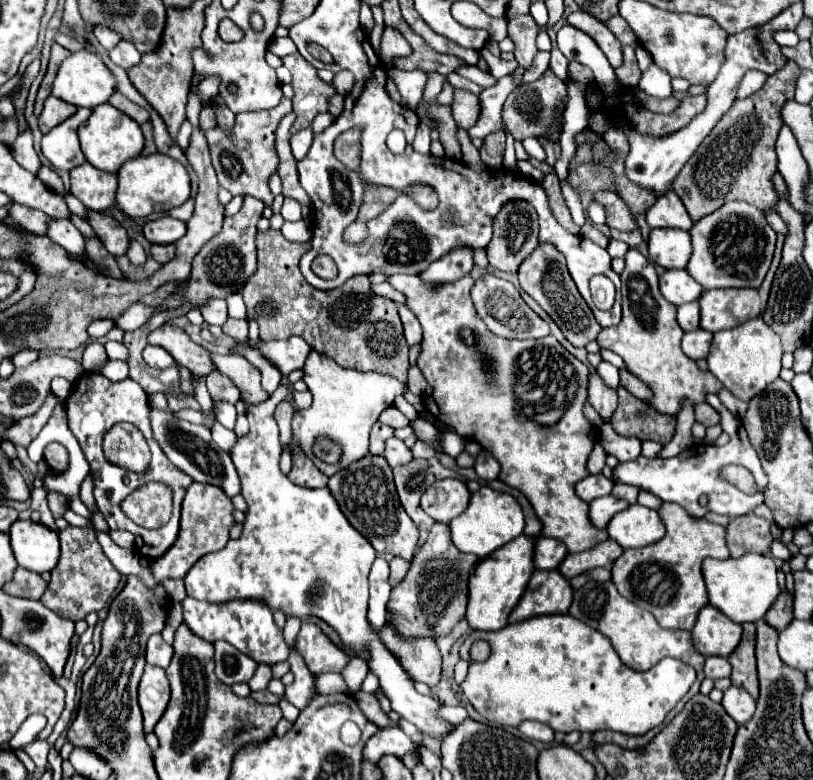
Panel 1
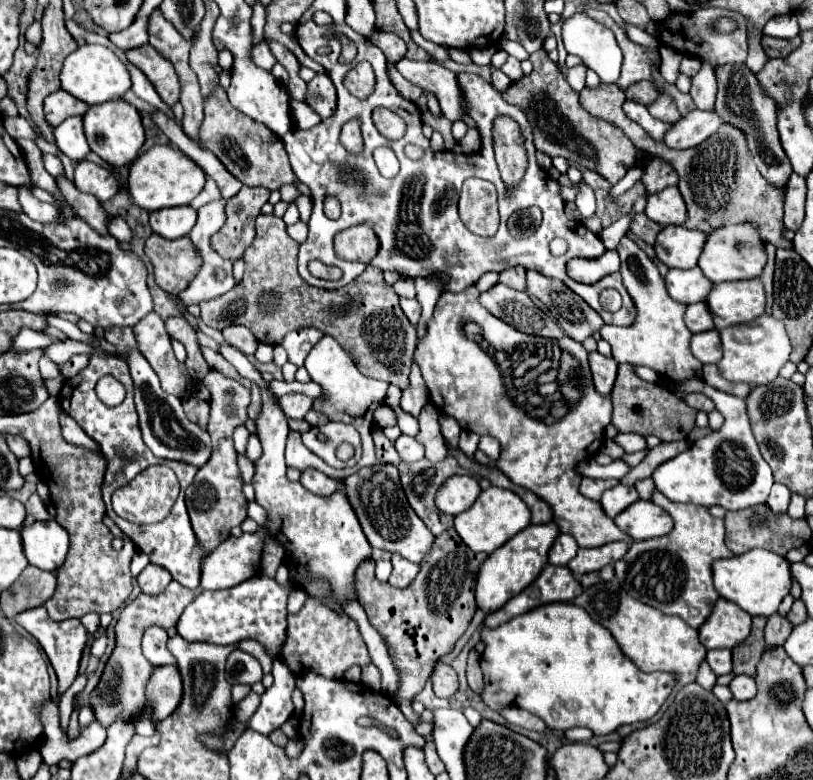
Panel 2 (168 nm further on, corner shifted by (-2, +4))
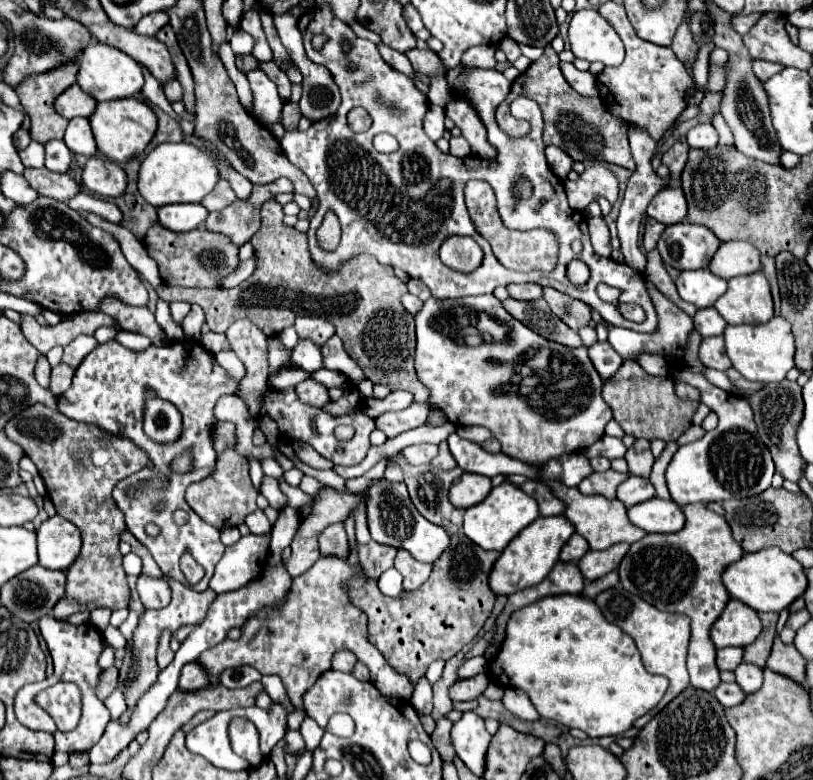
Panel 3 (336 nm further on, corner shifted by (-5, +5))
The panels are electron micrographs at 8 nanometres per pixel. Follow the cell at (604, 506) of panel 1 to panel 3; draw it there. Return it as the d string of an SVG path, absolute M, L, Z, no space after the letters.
M629 476L623 484L619 484L617 488L617 498L627 506L635 506L639 502L651 500L655 496L655 488L649 484L649 478L641 478L641 476Z

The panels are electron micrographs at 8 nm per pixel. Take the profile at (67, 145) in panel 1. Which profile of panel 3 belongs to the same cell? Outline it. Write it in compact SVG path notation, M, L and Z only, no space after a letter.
M73 118L69 120L69 126L65 130L65 144L73 154L85 154L85 156L93 156L97 154L97 146L95 146L95 138L89 126L87 118Z

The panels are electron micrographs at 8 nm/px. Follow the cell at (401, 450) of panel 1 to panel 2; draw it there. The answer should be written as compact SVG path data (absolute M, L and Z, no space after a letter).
M400 435L396 441L394 441L394 447L400 455L402 461L418 461L424 457L424 447L412 439L412 437L406 437L406 435Z

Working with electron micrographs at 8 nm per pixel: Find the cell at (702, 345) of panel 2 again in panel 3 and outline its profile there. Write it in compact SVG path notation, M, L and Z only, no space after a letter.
M713 336L713 338L705 338L699 346L699 360L707 366L707 368L715 368L715 370L729 370L731 368L731 360L727 358L725 352L725 342L723 336Z

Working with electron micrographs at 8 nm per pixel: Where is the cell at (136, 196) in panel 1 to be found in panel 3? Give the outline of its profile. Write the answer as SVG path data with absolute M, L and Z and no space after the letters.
M185 142L159 144L155 150L149 152L139 170L139 192L155 208L177 202L201 202L203 196L207 196L217 182L219 170L215 160L211 160L211 156L199 146Z

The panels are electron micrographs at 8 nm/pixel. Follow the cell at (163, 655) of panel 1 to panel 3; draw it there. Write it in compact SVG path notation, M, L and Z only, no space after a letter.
M163 632L161 642L159 642L159 650L157 650L157 664L161 670L167 668L175 656L175 652L169 648L169 640L171 640L171 632Z

